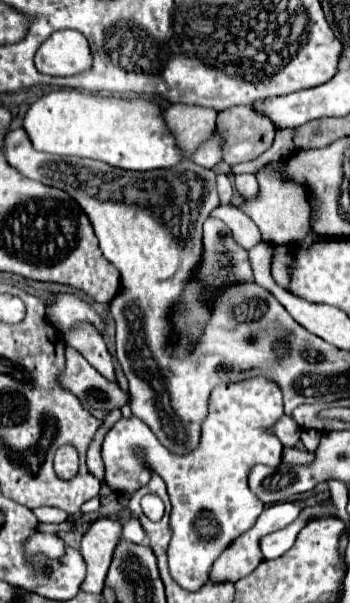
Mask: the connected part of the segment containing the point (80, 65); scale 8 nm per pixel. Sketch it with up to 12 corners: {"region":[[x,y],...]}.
{"region":[[52,33],[36,53],[46,75],[76,75],[90,65],[88,41]]}

